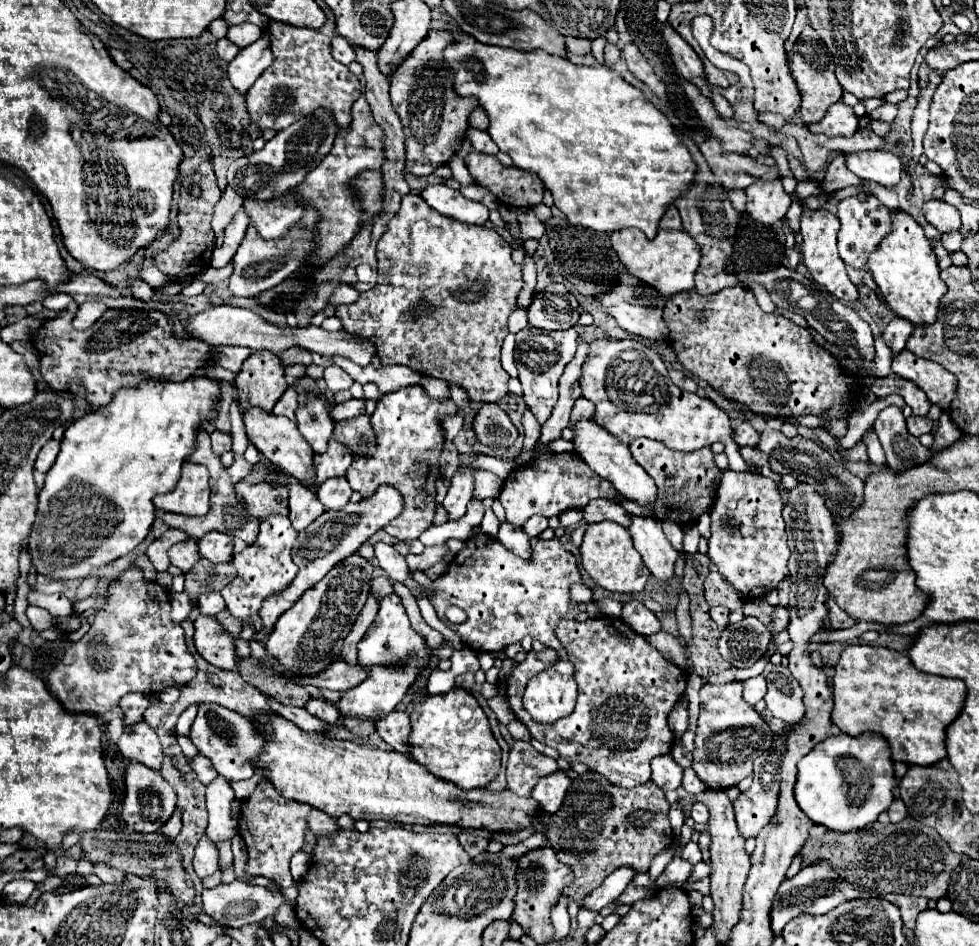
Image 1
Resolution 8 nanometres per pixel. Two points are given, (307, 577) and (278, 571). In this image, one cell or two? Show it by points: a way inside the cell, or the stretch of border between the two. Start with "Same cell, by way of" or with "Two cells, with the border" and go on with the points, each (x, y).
Two cells, with the border (263, 608), (263, 603), (267, 599), (287, 591), (288, 586), (292, 584), (298, 575), (299, 568), (292, 558), (292, 552), (298, 535)

